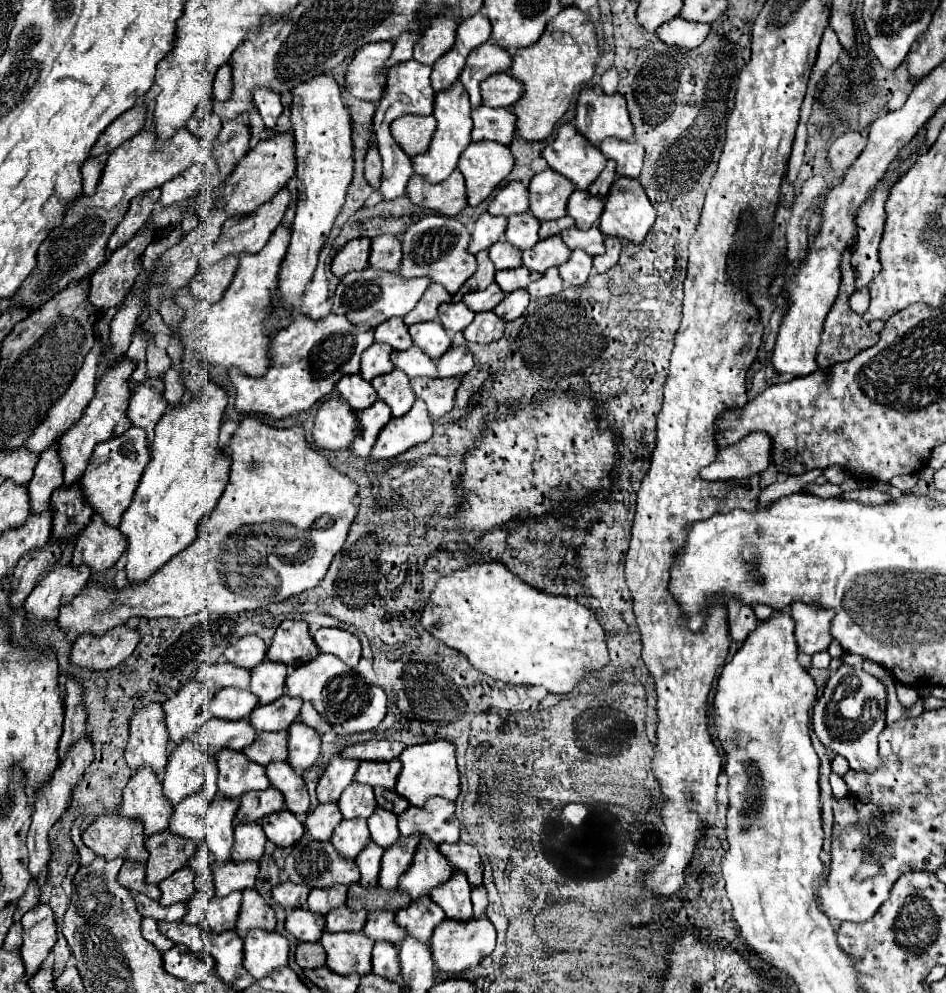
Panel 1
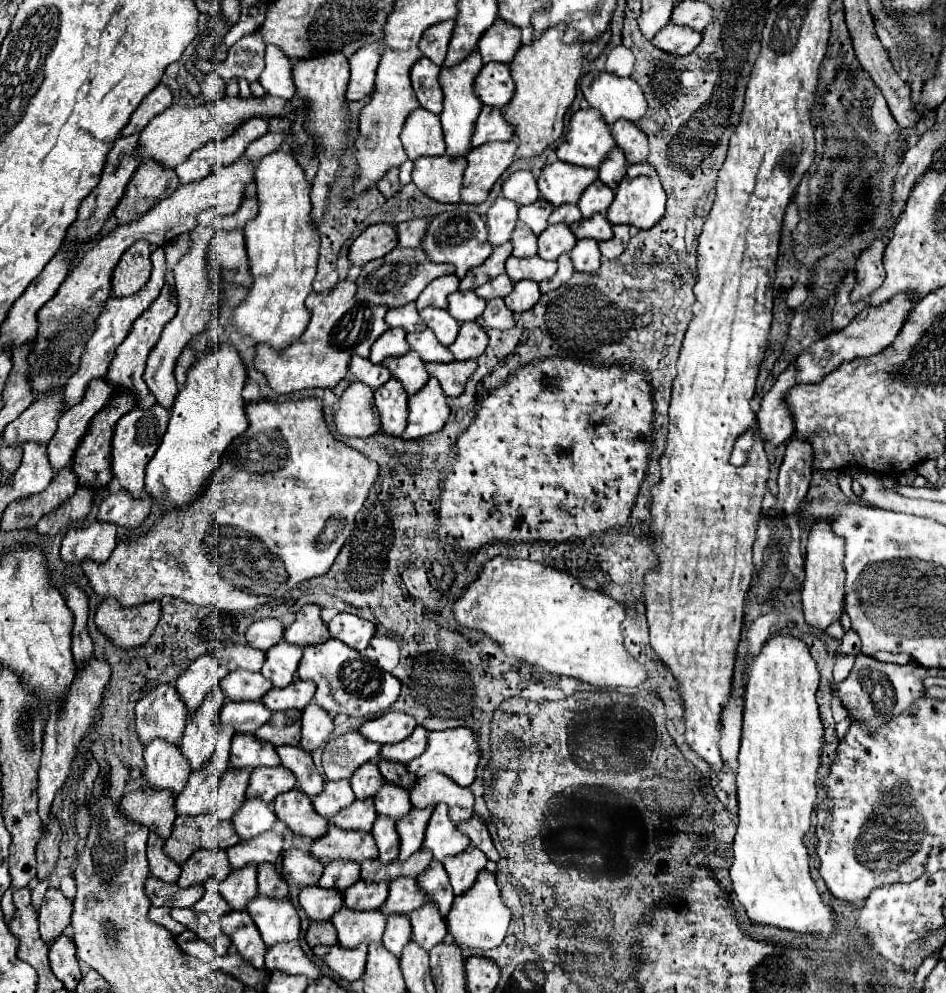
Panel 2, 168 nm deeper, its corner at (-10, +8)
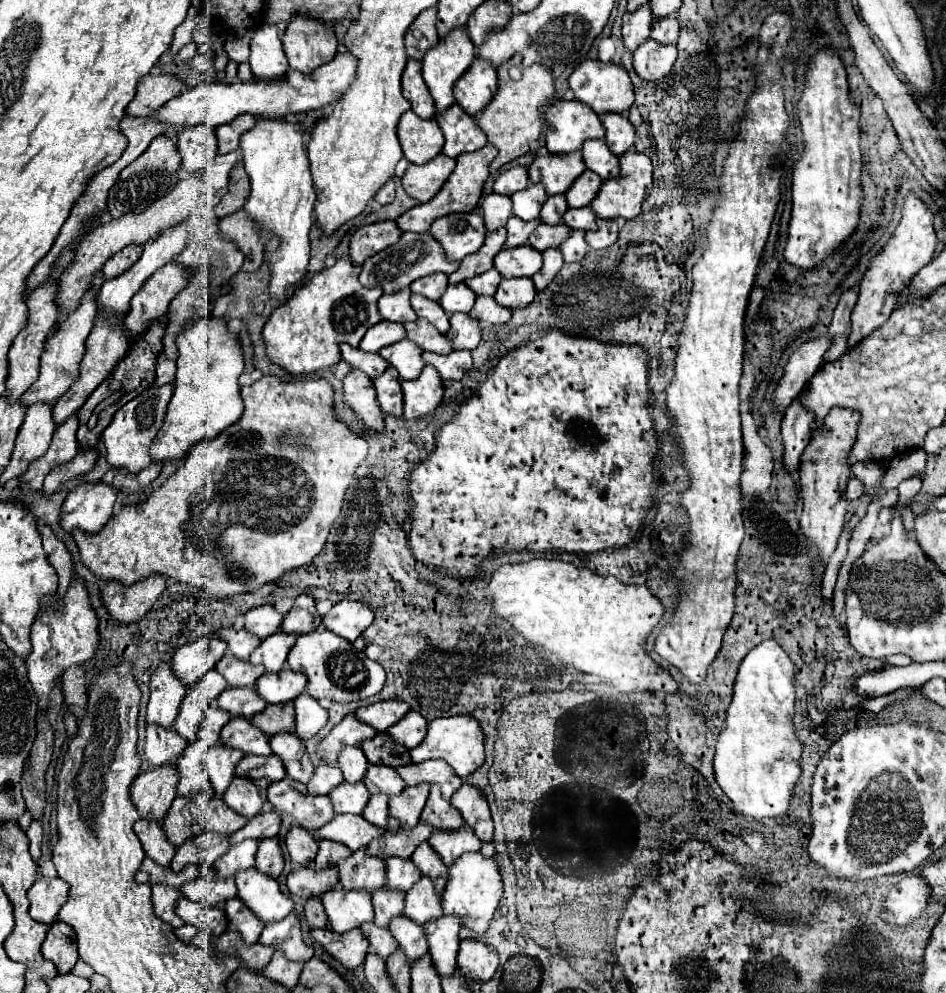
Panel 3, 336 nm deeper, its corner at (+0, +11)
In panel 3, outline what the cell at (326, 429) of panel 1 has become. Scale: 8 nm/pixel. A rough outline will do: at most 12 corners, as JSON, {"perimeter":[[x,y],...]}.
{"perimeter":[[351,370],[343,398],[353,414],[375,432],[383,430],[367,374]]}

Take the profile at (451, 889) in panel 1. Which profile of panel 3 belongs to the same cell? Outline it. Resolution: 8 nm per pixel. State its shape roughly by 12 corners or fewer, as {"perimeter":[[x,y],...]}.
{"perimeter":[[473,830],[431,834],[429,846],[451,868],[459,856],[479,852]]}

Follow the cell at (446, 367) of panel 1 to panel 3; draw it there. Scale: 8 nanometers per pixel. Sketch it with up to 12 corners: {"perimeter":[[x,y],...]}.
{"perimeter":[[453,314],[447,338],[453,350],[475,350],[481,342],[479,322]]}

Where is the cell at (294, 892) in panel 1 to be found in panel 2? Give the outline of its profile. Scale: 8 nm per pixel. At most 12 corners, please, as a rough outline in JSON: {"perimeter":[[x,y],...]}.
{"perimeter":[[287,849],[283,871],[299,887],[317,885],[323,863],[303,849]]}

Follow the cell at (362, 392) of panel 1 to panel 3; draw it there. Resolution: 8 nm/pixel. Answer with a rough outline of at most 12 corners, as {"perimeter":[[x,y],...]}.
{"perimeter":[[341,344],[341,358],[351,368],[377,378],[387,370],[379,354]]}

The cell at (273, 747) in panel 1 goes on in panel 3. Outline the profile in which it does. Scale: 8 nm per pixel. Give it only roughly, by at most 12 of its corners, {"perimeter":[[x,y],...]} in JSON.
{"perimeter":[[293,702],[269,704],[251,718],[267,736],[295,730]]}

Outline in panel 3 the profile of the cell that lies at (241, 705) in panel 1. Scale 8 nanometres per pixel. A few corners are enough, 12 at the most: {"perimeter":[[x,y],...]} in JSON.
{"perimeter":[[229,654],[215,670],[235,686],[253,688],[265,674],[261,666],[251,666]]}

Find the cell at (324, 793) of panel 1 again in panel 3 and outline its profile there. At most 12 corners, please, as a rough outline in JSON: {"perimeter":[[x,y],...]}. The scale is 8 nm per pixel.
{"perimeter":[[349,714],[317,744],[323,764],[335,766],[345,746],[377,732]]}

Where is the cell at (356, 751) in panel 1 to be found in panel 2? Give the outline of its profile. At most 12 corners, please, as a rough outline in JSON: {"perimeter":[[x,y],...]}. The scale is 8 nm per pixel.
{"perimeter":[[387,711],[359,731],[375,743],[399,743],[413,733],[411,715]]}

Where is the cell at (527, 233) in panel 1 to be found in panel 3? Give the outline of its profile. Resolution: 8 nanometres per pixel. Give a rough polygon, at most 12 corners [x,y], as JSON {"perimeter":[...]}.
{"perimeter":[[529,184],[511,196],[513,214],[525,222],[539,218],[547,200],[541,186]]}

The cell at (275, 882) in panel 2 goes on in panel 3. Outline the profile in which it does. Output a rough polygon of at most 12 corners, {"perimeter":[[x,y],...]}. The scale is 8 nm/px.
{"perimeter":[[277,838],[259,842],[255,868],[269,878],[283,872]]}

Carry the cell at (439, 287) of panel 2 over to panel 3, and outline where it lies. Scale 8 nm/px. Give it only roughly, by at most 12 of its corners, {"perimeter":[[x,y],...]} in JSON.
{"perimeter":[[431,274],[413,282],[411,292],[437,302],[447,276]]}

